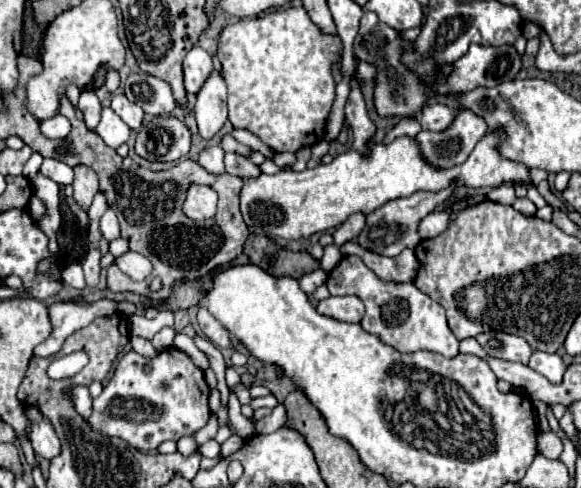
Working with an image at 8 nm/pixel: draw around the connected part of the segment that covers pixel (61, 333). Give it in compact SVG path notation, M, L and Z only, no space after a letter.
M54 300L52 304L48 304L52 332L42 344L38 344L34 348L34 356L48 358L50 354L58 354L64 340L70 334L74 334L78 328L90 324L90 320L94 320L94 316L110 316L110 312L114 312L114 310L116 310L116 302L112 302L112 300L98 300L98 302L92 302L88 308L82 308L74 302Z

